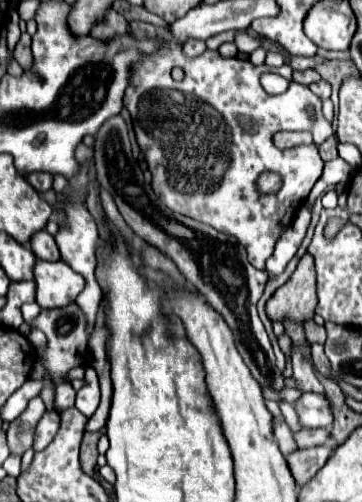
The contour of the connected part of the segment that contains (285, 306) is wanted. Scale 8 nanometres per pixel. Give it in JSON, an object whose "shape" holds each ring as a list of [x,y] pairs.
{"shape":[[[303,254],[293,276],[275,290],[275,294],[267,300],[267,316],[271,320],[283,320],[285,316],[295,322],[305,322],[313,318],[317,306],[315,294],[315,266],[313,256]]]}

